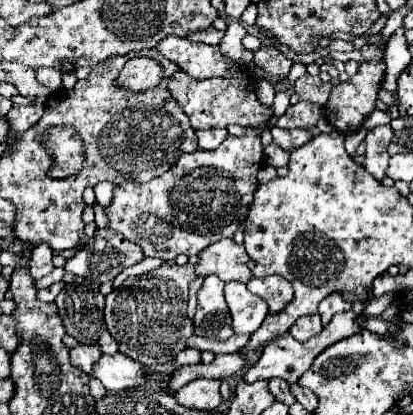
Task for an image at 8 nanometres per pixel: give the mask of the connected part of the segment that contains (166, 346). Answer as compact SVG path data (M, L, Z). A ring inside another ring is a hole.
M164 262L160 268L148 274L140 276L130 276L126 278L118 288L114 288L106 296L106 326L114 340L118 342L118 348L122 354L130 356L132 360L138 360L144 366L152 364L166 364L172 362L178 352L182 352L188 344L188 338L194 334L192 320L186 314L186 304L188 304L188 284L196 278L194 266L184 264L178 266L176 262Z

